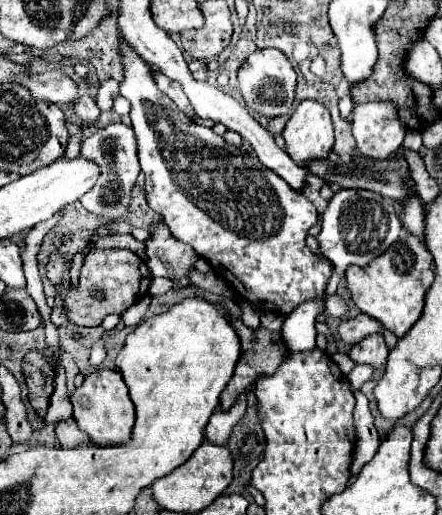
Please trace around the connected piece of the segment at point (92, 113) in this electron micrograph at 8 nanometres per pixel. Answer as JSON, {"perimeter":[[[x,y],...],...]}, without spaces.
{"perimeter":[[[84,95],[84,97],[76,99],[76,103],[74,103],[74,113],[76,113],[82,121],[98,121],[98,117],[100,117],[100,107],[96,105],[94,97]]]}

